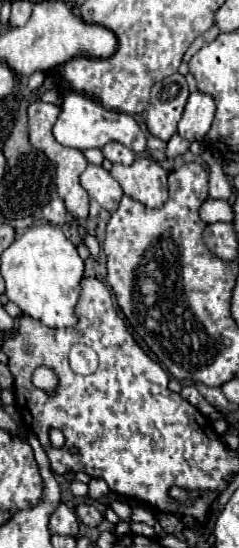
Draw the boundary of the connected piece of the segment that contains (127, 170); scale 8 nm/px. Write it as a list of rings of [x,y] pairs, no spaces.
[[[139,157],[131,165],[115,163],[111,169],[111,175],[119,181],[125,195],[129,195],[131,199],[135,199],[147,207],[161,207],[167,201],[167,171],[155,159]]]

